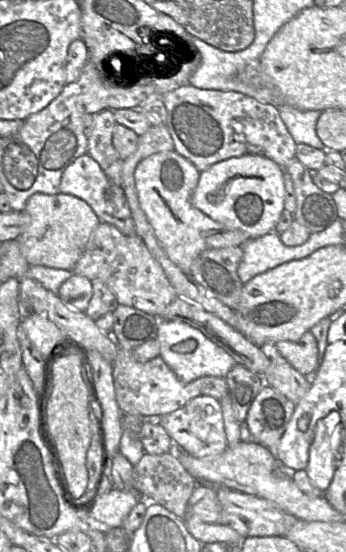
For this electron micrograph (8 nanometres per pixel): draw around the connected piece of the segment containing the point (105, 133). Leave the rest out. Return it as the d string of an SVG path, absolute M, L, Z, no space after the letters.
M103 110L94 114L94 129L88 138L88 152L101 167L106 176L121 186L123 160L112 143L117 122L112 110Z

